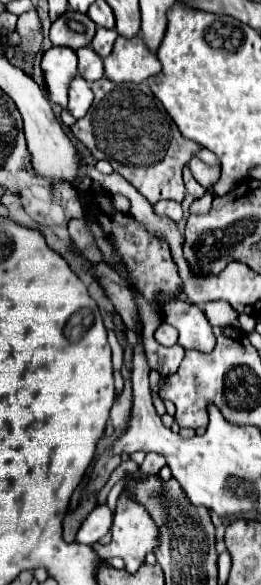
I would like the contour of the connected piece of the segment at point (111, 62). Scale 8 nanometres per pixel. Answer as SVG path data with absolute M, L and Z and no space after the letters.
M119 35L115 39L111 55L105 57L105 75L115 83L141 83L147 77L157 75L159 71L161 61L157 59L157 53L145 45L141 35L135 35L131 39Z

